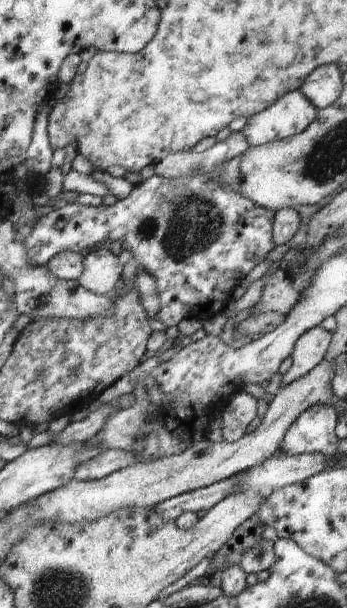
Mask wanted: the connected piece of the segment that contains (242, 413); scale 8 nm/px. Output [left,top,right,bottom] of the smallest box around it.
[221,391,262,442]

